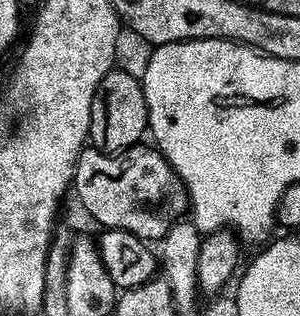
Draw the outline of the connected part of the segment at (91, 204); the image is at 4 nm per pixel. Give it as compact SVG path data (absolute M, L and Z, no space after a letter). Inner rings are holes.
M144 146L127 147L117 153L81 151L76 160L74 192L81 205L101 223L101 228L113 227L134 233L145 241L160 241L189 210L188 191L155 146Z

